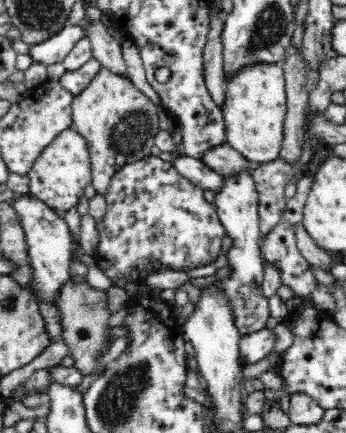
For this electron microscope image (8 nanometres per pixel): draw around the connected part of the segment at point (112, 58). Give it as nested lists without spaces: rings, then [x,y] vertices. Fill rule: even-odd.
[[[101,21],[91,25],[81,23],[81,25],[85,35],[90,39],[93,58],[101,62],[102,67],[111,73],[130,81],[129,66],[125,62],[120,42],[107,31],[107,27]]]

